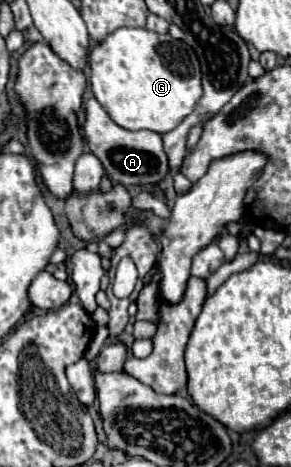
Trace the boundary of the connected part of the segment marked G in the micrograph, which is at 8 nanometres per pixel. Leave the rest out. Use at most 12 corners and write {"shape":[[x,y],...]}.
{"shape":[[119,28],[89,50],[93,96],[167,134],[203,96],[193,48]]}

